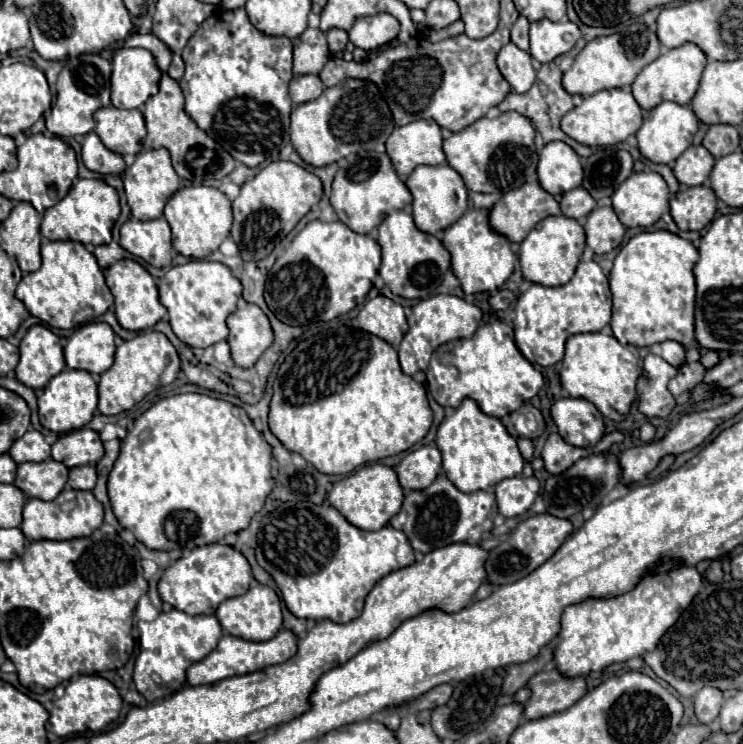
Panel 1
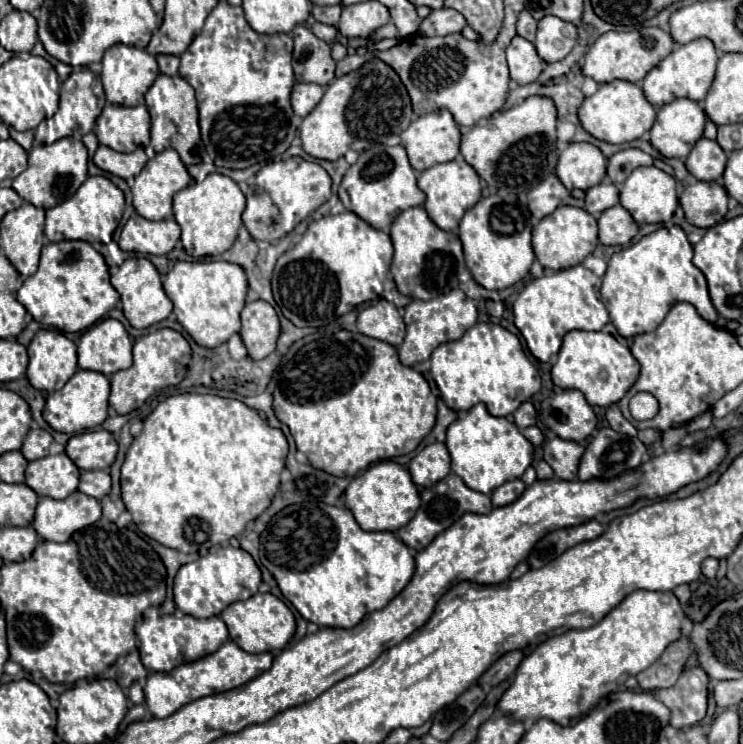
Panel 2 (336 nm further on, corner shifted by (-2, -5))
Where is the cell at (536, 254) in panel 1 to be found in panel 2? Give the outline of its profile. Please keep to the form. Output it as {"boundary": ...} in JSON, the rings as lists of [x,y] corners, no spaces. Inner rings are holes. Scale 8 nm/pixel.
{"boundary":[[[559,207],[551,215],[543,217],[533,229],[533,251],[537,261],[551,271],[561,271],[585,261],[585,257],[597,247],[597,221],[585,209]]]}

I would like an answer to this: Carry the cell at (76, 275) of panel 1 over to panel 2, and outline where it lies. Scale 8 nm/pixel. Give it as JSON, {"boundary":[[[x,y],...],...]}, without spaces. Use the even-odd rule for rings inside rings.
{"boundary":[[[59,241],[59,243],[49,243],[41,249],[39,269],[37,269],[37,273],[33,273],[31,277],[25,279],[25,283],[17,291],[17,301],[41,325],[55,327],[63,333],[77,333],[77,331],[89,329],[99,319],[103,319],[113,307],[117,307],[119,293],[113,289],[113,285],[109,281],[109,271],[107,271],[105,259],[87,241]]]}

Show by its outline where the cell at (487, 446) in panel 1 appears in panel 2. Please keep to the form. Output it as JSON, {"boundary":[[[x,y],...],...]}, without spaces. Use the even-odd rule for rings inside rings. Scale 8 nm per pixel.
{"boundary":[[[475,405],[461,419],[449,425],[447,441],[451,471],[463,479],[469,489],[491,493],[499,485],[519,479],[533,461],[533,445],[519,433],[517,425],[505,417],[493,417],[485,405]]]}

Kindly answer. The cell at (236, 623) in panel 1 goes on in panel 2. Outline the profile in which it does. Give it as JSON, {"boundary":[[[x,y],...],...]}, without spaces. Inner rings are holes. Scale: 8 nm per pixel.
{"boundary":[[[257,593],[247,601],[231,603],[223,613],[221,619],[229,629],[229,637],[247,653],[263,653],[283,649],[295,633],[295,619],[291,609],[271,593]]]}

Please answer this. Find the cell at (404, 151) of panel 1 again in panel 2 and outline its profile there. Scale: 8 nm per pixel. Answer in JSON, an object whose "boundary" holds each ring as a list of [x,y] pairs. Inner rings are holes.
{"boundary":[[[441,109],[437,113],[427,113],[423,117],[417,117],[403,133],[401,133],[401,145],[407,151],[409,163],[415,171],[425,171],[437,163],[453,161],[459,153],[459,141],[461,133],[453,119],[453,115],[447,109]]]}

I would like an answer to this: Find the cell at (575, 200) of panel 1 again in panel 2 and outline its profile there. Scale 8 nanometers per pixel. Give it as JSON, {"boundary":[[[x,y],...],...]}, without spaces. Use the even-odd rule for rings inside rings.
{"boundary":[[[609,181],[599,183],[591,189],[587,189],[587,193],[585,193],[585,209],[593,217],[597,217],[601,211],[605,211],[617,203],[619,203],[619,189]]]}

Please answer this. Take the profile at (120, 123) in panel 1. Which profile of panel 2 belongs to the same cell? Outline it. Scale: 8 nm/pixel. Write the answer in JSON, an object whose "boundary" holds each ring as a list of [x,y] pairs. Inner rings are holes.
{"boundary":[[[107,103],[103,113],[97,119],[95,125],[95,135],[99,139],[101,145],[111,147],[119,153],[131,153],[137,147],[147,147],[149,145],[149,113],[145,105],[137,105],[137,107],[123,107],[123,105],[113,105]]]}

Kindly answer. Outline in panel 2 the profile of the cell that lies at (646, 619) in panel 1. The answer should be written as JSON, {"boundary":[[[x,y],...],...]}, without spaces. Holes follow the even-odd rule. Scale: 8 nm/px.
{"boundary":[[[633,591],[595,627],[573,629],[563,635],[551,637],[545,643],[541,643],[533,653],[529,653],[521,661],[511,687],[505,691],[497,707],[499,711],[519,721],[527,721],[527,719],[537,721],[545,717],[559,725],[569,725],[571,721],[587,715],[601,697],[613,693],[623,683],[625,677],[637,675],[639,671],[653,665],[661,657],[661,653],[667,649],[669,643],[679,641],[683,637],[683,631],[681,631],[683,621],[685,621],[685,613],[673,591],[665,591],[665,593],[663,591]]]}

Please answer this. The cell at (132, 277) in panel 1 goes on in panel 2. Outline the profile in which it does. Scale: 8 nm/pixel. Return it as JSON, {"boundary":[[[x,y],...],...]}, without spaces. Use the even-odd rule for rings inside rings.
{"boundary":[[[145,257],[125,259],[125,263],[119,267],[119,271],[115,275],[111,275],[111,285],[121,295],[123,313],[125,313],[127,321],[131,323],[131,327],[135,327],[135,329],[147,329],[151,325],[157,325],[163,319],[167,319],[169,313],[173,311],[173,303],[169,301],[169,297],[163,291],[161,275],[157,273],[155,265]]]}

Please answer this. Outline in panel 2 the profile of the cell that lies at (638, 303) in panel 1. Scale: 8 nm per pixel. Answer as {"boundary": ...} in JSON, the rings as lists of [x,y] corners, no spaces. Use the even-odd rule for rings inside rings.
{"boundary":[[[661,227],[637,243],[613,253],[607,273],[603,275],[601,299],[621,337],[633,339],[635,335],[655,331],[665,319],[667,311],[679,301],[691,303],[705,321],[715,323],[717,311],[711,305],[707,281],[691,259],[693,245],[687,241],[687,235],[681,227],[673,227],[673,231]]]}

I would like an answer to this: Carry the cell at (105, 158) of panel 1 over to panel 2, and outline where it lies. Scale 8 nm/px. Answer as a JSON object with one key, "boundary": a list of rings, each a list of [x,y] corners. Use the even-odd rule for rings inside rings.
{"boundary":[[[99,145],[97,153],[93,155],[93,163],[99,169],[127,181],[127,179],[135,177],[143,169],[143,165],[147,163],[147,155],[145,155],[143,147],[135,149],[133,153],[119,153],[119,151],[113,151],[113,149],[105,147],[105,145]]]}

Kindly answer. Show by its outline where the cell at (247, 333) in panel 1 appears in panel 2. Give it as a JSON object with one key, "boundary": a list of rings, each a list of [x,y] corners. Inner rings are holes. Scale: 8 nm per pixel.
{"boundary":[[[265,301],[247,303],[241,311],[239,331],[251,359],[265,359],[275,351],[279,337],[279,317],[275,309]]]}

